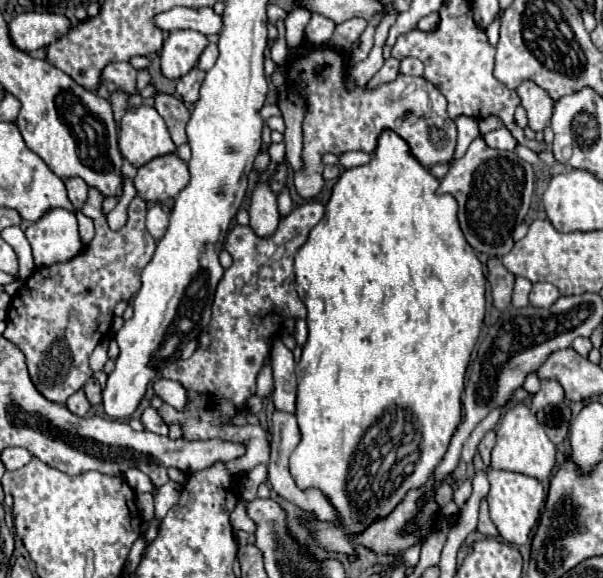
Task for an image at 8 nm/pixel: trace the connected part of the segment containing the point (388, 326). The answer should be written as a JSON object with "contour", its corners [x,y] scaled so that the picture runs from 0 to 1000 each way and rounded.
{"contour":[[[638,225],[629,235],[625,260],[612,284],[579,291],[562,304],[549,343],[539,356],[536,381],[512,401],[509,419],[489,439],[489,484],[493,484],[493,509],[509,533],[509,567],[512,581],[502,595],[499,623],[489,633],[493,647],[493,734],[499,747],[499,765],[483,782],[479,810],[483,824],[499,848],[526,844],[556,879],[556,893],[562,907],[532,903],[512,893],[512,900],[499,900],[519,934],[536,945],[549,958],[572,958],[579,972],[592,969],[592,941],[579,931],[579,924],[592,927],[605,920],[622,900],[642,896],[662,869],[675,858],[678,848],[698,844],[708,837],[721,806],[735,796],[745,761],[755,751],[758,737],[765,734],[765,682],[771,664],[771,640],[784,609],[784,599],[794,585],[801,547],[804,547],[804,478],[801,460],[788,439],[788,433],[768,415],[768,401],[761,401],[758,384],[758,353],[751,339],[725,339],[721,329],[728,311],[715,304],[705,287],[698,287],[675,256],[675,246],[665,242],[655,228]]]}

